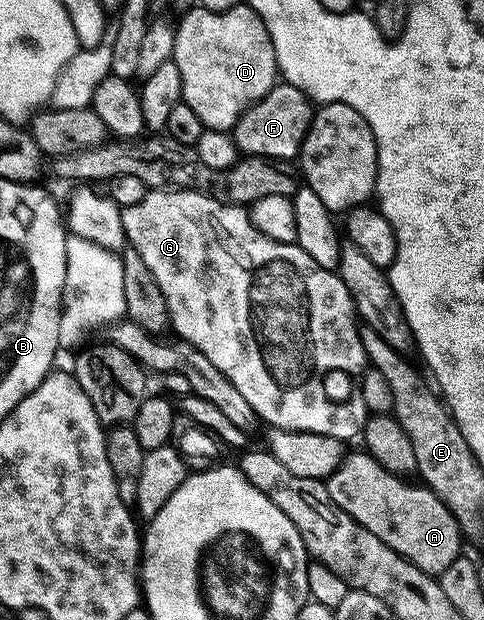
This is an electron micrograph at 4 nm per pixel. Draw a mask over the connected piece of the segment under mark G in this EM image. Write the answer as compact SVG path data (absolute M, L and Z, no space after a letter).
M152 189L138 205L130 205L119 212L125 240L132 244L134 249L142 255L142 260L153 274L154 281L165 295L168 306L168 318L171 330L183 339L185 343L194 345L214 364L214 369L222 373L250 401L254 413L268 427L281 427L291 431L305 431L306 433L322 433L326 437L334 437L341 441L347 441L361 434L364 423L370 412L366 409L366 401L362 401L362 389L359 378L369 366L368 358L364 352L364 346L360 340L360 327L358 326L358 314L356 304L346 285L340 280L336 271L327 271L310 257L310 253L303 251L295 243L279 243L266 236L252 224L251 214L243 206L231 203L222 203L213 199L210 195L203 195L197 191L174 191L171 189Z

